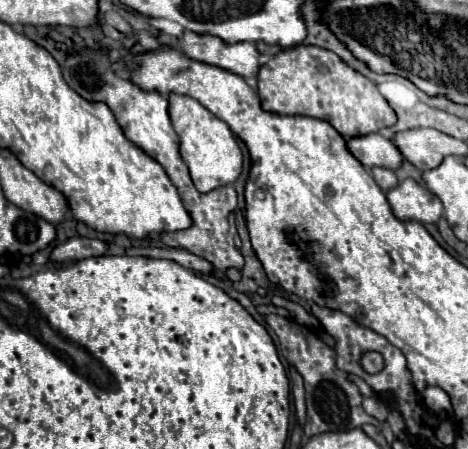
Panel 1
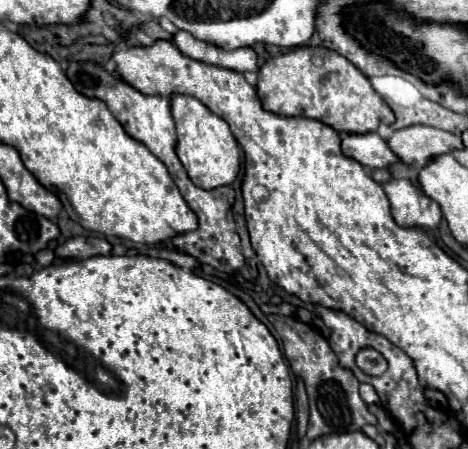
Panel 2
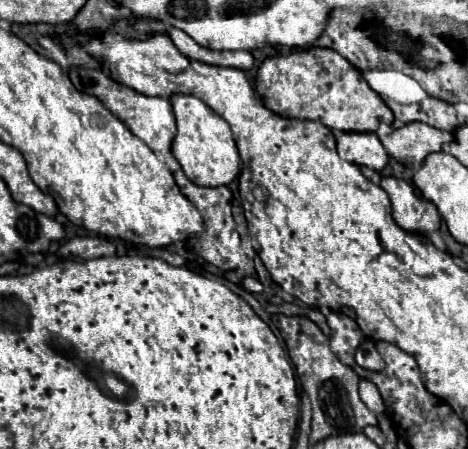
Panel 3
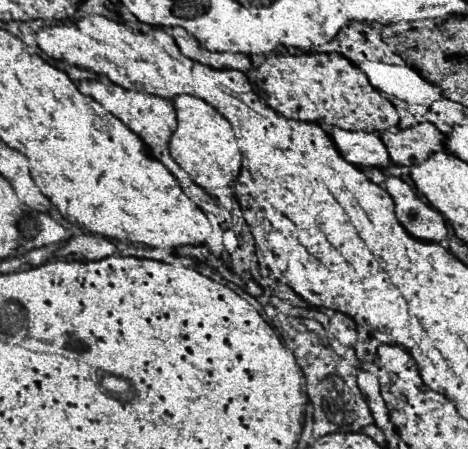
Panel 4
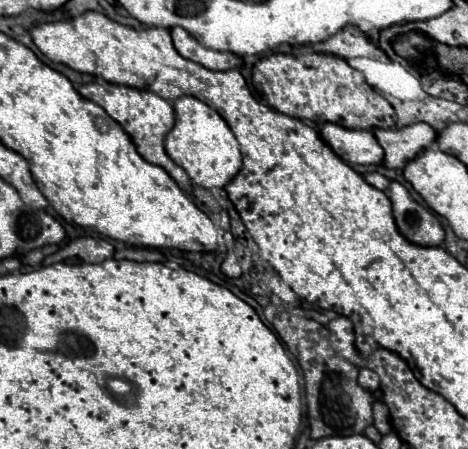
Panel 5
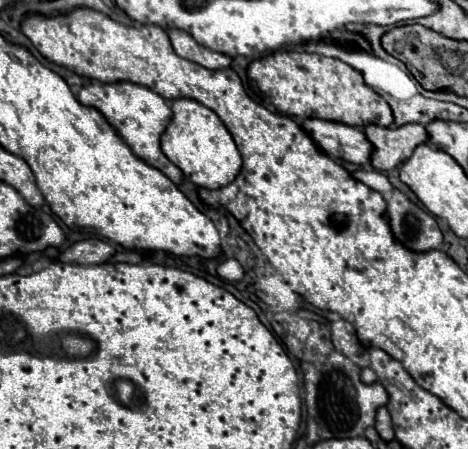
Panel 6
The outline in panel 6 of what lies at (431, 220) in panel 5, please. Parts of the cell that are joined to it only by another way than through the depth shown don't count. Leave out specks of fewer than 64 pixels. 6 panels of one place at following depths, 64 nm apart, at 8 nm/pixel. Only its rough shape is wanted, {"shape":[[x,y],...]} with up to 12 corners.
{"shape":[[400,190],[386,196],[394,238],[412,252],[442,244],[434,216]]}

